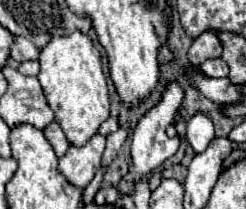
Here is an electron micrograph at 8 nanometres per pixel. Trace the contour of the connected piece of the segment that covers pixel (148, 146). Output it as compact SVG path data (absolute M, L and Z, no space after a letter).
M169 84L169 88L165 90L161 102L159 102L155 108L151 108L151 110L139 120L139 124L137 124L137 128L135 128L135 134L133 134L133 144L131 144L131 158L133 158L133 160L131 160L129 172L121 178L119 192L131 190L131 182L135 182L135 178L143 178L147 172L159 168L171 154L177 152L181 140L179 140L179 136L177 136L177 138L169 138L169 136L165 134L165 128L167 128L167 124L175 118L177 108L179 108L181 102L183 102L183 90L179 88L179 84Z

